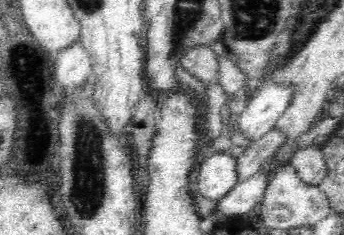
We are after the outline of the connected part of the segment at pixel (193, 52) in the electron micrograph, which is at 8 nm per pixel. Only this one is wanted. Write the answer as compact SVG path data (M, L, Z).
M194 45L184 51L184 55L177 59L178 65L188 69L198 77L203 84L212 84L216 79L216 53L209 45Z

